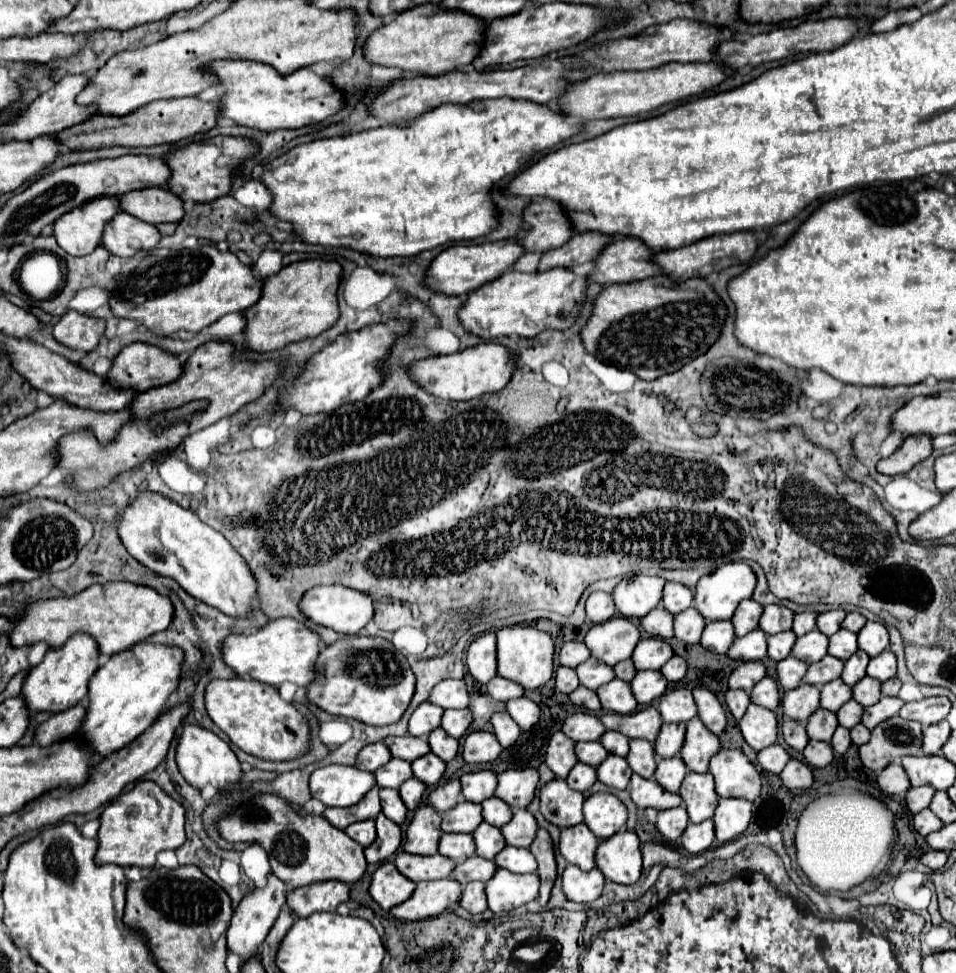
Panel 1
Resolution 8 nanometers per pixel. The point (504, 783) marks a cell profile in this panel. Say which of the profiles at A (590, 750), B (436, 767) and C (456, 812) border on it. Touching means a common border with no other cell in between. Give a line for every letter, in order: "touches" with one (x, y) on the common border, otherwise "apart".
A: apart
B: apart
C: apart

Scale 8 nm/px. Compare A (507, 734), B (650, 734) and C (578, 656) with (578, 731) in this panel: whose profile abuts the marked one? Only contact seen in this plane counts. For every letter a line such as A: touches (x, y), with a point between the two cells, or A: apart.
A: apart
B: touches (602, 724)
C: apart

